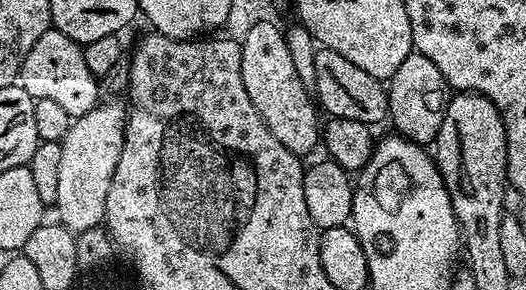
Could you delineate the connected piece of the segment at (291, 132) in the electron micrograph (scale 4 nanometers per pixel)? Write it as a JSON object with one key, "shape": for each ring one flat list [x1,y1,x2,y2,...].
{"shape":[[259,21,248,24,247,34,241,42,243,54,241,55,241,79,245,83,245,91,249,91,249,99,253,99,253,107,257,107,257,115,265,119,265,127,277,135,277,143,285,146,296,157,306,158,306,153,311,153,321,141,321,117,317,112,316,102,312,94,301,87,301,79,297,79,297,70,293,67,293,55,289,55,289,43,286,32,278,29,271,21]]}

